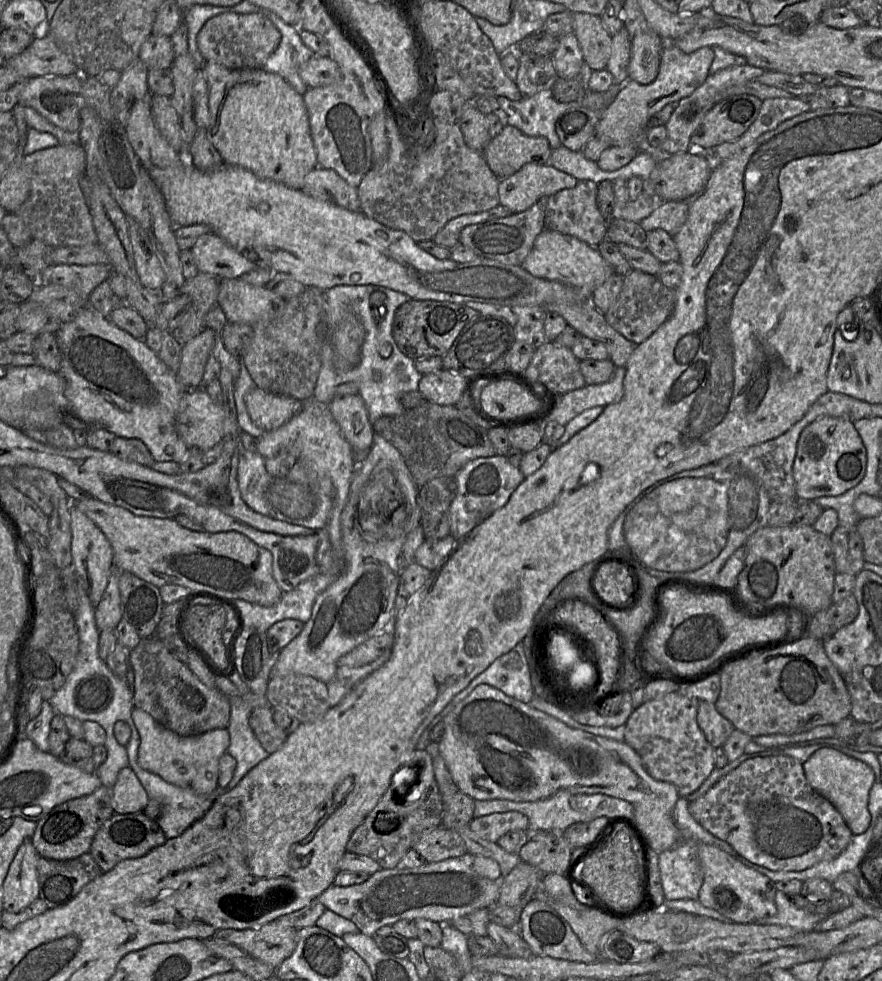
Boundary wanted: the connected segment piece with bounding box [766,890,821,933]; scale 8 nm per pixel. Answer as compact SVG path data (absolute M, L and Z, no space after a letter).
M777 890L775 894L777 914L766 921L766 924L789 926L800 932L809 933L821 921L815 915L807 913L790 903L783 892Z

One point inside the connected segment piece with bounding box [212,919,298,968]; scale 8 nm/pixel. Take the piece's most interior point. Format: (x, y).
(274, 942)

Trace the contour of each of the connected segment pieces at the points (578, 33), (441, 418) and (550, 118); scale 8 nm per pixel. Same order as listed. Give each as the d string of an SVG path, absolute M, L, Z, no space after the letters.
M588 13L573 14L573 33L582 51L584 64L591 71L606 69L612 41L601 18Z
M429 401L405 409L400 415L381 416L373 423L375 434L389 441L402 455L418 487L437 477L454 477L468 462L496 454L487 430L479 427L453 405Z
M551 90L542 91L531 97L512 101L506 97L497 97L500 108L507 114L508 125L532 137L544 137L551 149L561 146L555 131L559 118L567 111L583 107L580 101L569 103L557 102Z

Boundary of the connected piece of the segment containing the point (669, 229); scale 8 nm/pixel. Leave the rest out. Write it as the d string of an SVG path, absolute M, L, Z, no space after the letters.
M665 201L659 202L652 213L643 219L639 224L645 232L650 232L656 229L662 229L670 236L678 233L682 225L687 219L689 209L689 201Z

